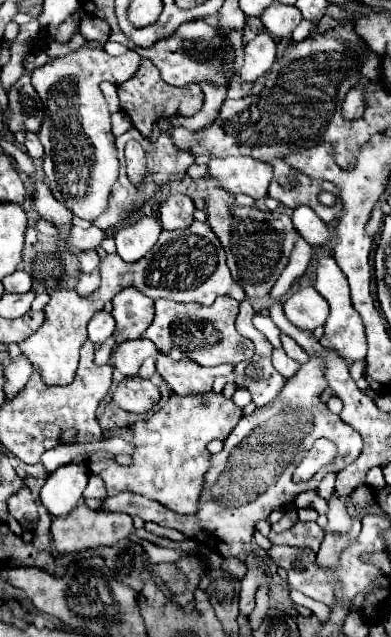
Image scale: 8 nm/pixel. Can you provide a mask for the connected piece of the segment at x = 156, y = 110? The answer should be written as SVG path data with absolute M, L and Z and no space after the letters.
M143 61L141 67L139 67L139 71L135 73L135 77L129 79L129 81L125 81L123 85L119 85L117 93L119 93L119 99L121 99L121 111L131 117L133 127L143 137L151 135L153 123L159 117L171 117L171 115L177 115L177 113L185 115L185 117L191 117L191 115L195 115L203 107L203 91L201 91L199 85L191 83L191 85L185 85L181 89L173 87L173 85L167 85L161 79L159 69L151 61Z

